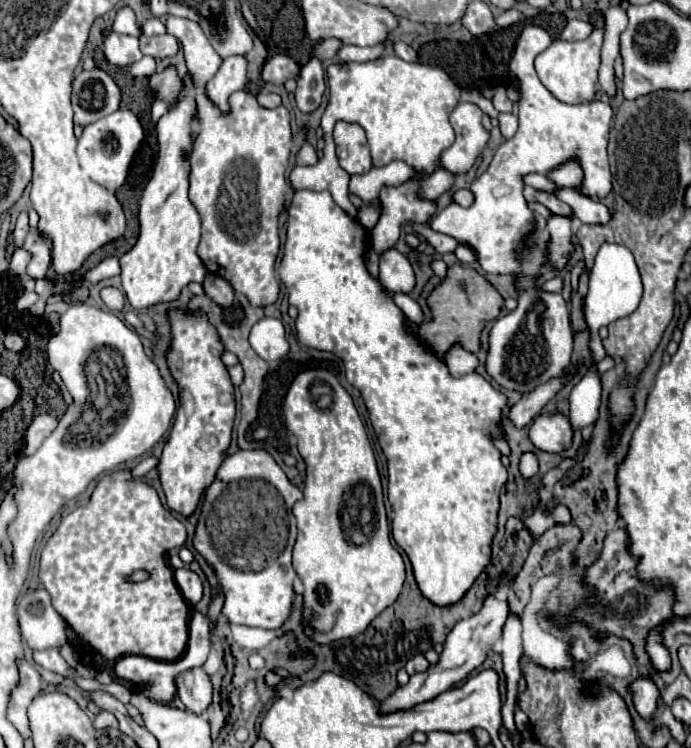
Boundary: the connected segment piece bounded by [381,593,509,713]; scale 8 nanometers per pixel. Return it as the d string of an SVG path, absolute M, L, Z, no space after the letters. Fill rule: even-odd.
M489 593L483 601L483 607L479 609L479 613L459 621L451 633L447 635L447 641L445 641L445 649L443 653L439 655L439 663L437 665L431 665L427 671L423 673L417 673L409 679L407 685L399 687L389 699L385 699L381 703L381 711L383 713L389 713L389 711L397 711L397 709L409 709L421 701L427 701L427 699L433 699L437 697L439 693L447 691L453 683L465 679L473 669L477 669L485 657L493 651L493 645L495 641L499 639L501 635L501 627L507 619L507 613L509 613L509 605L505 599L497 599L495 593Z

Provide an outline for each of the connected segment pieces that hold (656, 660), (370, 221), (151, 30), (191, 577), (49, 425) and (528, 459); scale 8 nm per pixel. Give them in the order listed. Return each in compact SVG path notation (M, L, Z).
M651 631L649 643L647 643L647 651L649 651L649 657L651 657L651 661L653 661L653 665L657 669L669 669L671 667L669 653L667 653L667 649L663 647L663 643L659 639L659 631Z
M365 205L365 207L359 211L357 221L359 221L363 227L373 227L373 225L377 223L377 219L379 219L379 211L381 211L381 209L371 209L371 207Z
M152 18L142 25L142 32L145 36L155 36L165 34L167 29L159 19Z
M177 569L175 571L175 581L185 597L185 601L189 601L191 605L199 603L203 597L203 587L201 587L201 579L189 571L189 569Z
M47 413L37 415L37 417L31 421L31 425L27 427L27 433L25 433L25 451L23 451L23 455L33 455L35 449L43 443L43 439L53 433L55 427L57 427L57 419L55 419L53 415L47 415Z
M523 451L521 459L519 459L519 473L523 479L533 479L537 475L537 469L539 469L539 461L535 457L533 451Z

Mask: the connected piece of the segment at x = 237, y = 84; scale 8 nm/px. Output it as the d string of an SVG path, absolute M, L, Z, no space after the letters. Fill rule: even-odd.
M231 55L223 59L223 65L215 73L215 77L207 83L207 93L213 103L217 103L223 111L227 111L227 97L247 83L247 59L245 55Z

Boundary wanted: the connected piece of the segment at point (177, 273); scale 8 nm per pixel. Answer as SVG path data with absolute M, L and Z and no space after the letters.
M169 65L163 73L155 73L149 77L151 91L157 99L167 99L171 103L169 111L159 119L159 155L157 165L153 171L153 177L149 179L141 201L139 201L139 239L127 251L121 255L121 283L125 289L125 295L129 303L135 309L149 307L153 303L161 301L173 301L177 299L179 291L191 283L201 283L207 275L207 269L203 267L203 261L197 255L197 243L201 235L201 219L195 211L195 205L189 199L189 149L191 149L191 133L193 133L193 121L195 121L195 99L187 91L183 95L183 77L179 71Z

